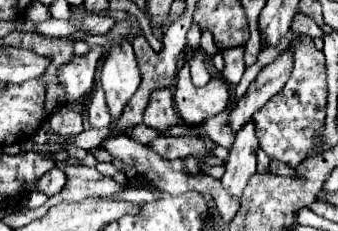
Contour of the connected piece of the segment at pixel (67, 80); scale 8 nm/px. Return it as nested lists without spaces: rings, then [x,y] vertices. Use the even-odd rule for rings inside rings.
[[[94,45],[86,55],[74,57],[72,63],[68,63],[60,69],[60,81],[66,87],[68,101],[76,101],[92,91],[96,65],[98,65],[102,53],[104,53],[104,47]]]

